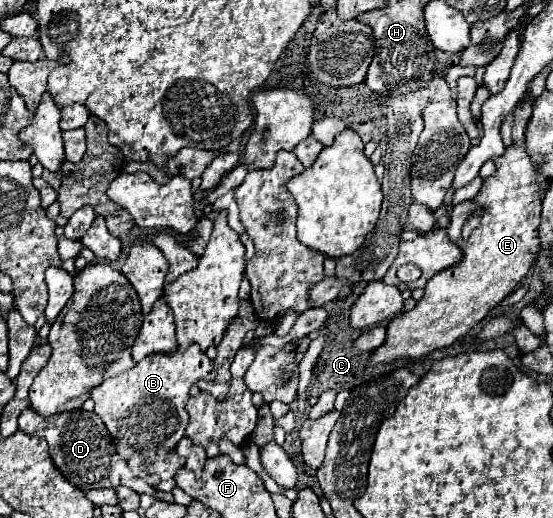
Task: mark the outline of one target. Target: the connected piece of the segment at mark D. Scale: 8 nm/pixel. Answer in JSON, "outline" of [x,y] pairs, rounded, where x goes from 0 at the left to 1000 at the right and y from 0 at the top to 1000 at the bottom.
{"outline":[[[43,790],[33,805],[36,832],[51,840],[69,840],[87,851],[90,863],[90,882],[98,898],[108,905],[108,913],[141,944],[159,948],[159,944],[184,944],[184,940],[235,940],[246,952],[264,952],[275,956],[278,963],[289,963],[282,948],[271,944],[271,936],[250,921],[239,917],[231,905],[228,890],[210,875],[210,855],[203,851],[192,820],[174,797],[159,797],[152,790],[145,793],[123,793],[108,801],[94,801],[87,809],[76,809],[61,790]]]}

